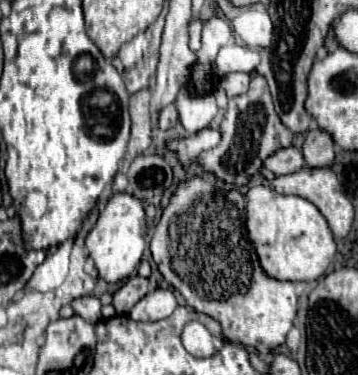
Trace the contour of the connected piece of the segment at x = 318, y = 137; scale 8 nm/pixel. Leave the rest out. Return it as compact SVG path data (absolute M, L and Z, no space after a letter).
M309 131L303 143L303 155L307 161L307 167L321 169L331 167L335 161L335 147L333 139L325 131Z

